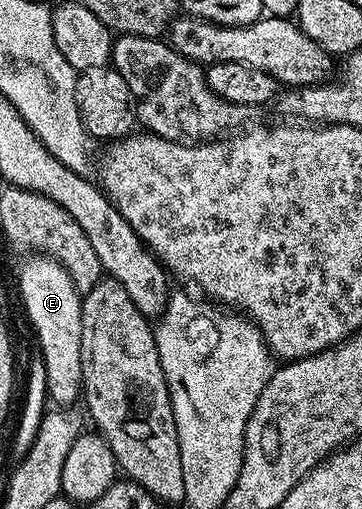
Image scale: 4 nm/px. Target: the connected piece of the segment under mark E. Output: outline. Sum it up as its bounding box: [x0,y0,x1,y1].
[20,255,84,403]

